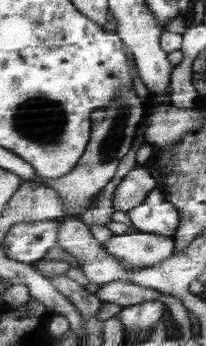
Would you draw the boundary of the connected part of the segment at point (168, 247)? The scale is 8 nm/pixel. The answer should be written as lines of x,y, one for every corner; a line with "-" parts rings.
137,231
117,235
104,244
107,253
123,260
131,270
161,264
176,252
176,248
175,237

